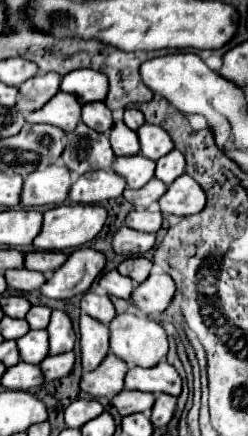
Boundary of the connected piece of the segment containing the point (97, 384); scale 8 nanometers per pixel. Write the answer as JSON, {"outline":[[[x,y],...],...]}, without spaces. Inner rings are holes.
{"outline":[[[108,352],[108,356],[100,362],[98,368],[90,372],[82,372],[80,390],[88,392],[94,398],[102,398],[102,396],[112,398],[124,388],[122,384],[124,384],[126,370],[128,370],[126,362],[122,362],[118,356]]]}

